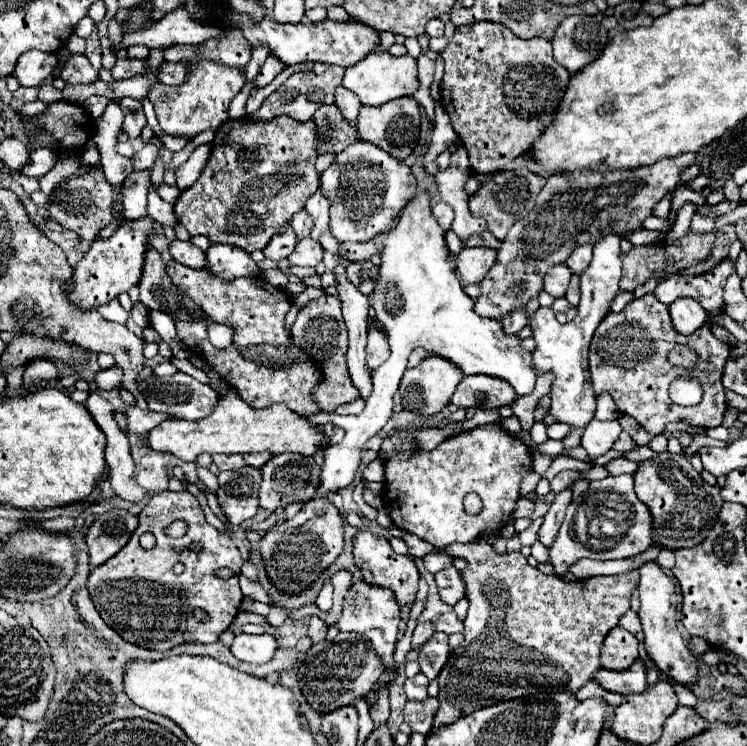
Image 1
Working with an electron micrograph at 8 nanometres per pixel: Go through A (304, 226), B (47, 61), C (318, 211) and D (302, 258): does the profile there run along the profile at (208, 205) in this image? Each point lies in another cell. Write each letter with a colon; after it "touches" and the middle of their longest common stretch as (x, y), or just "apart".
A: touches (295, 214)
B: apart
C: touches (309, 196)
D: apart

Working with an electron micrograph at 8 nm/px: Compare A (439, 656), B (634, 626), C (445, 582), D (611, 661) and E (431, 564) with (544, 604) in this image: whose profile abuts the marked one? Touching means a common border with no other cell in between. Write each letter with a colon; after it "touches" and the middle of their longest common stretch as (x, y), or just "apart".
A: touches (444, 665)
B: touches (622, 615)
C: touches (463, 582)
D: touches (602, 645)
E: touches (441, 552)

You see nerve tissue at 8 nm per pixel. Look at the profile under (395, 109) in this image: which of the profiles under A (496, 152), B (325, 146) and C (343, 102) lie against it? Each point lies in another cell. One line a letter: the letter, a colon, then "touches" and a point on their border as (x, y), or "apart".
A: apart
B: touches (356, 130)
C: touches (357, 114)

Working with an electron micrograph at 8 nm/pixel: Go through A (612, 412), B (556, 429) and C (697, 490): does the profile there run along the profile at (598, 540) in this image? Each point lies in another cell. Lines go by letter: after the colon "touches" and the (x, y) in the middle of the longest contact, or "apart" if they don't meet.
A: apart
B: apart
C: touches (646, 506)

